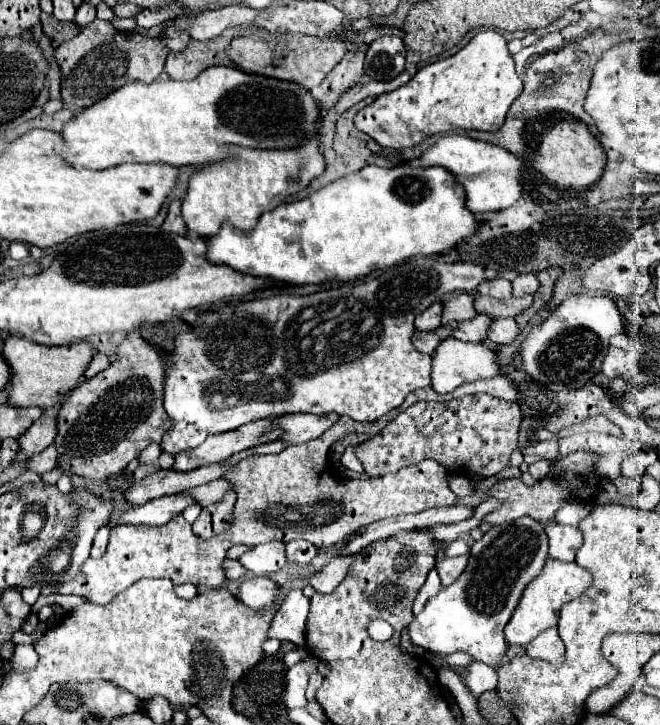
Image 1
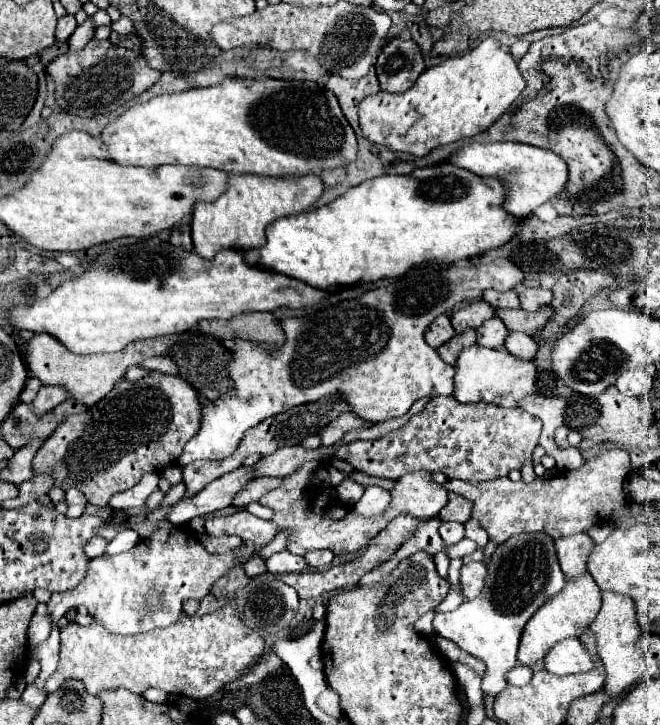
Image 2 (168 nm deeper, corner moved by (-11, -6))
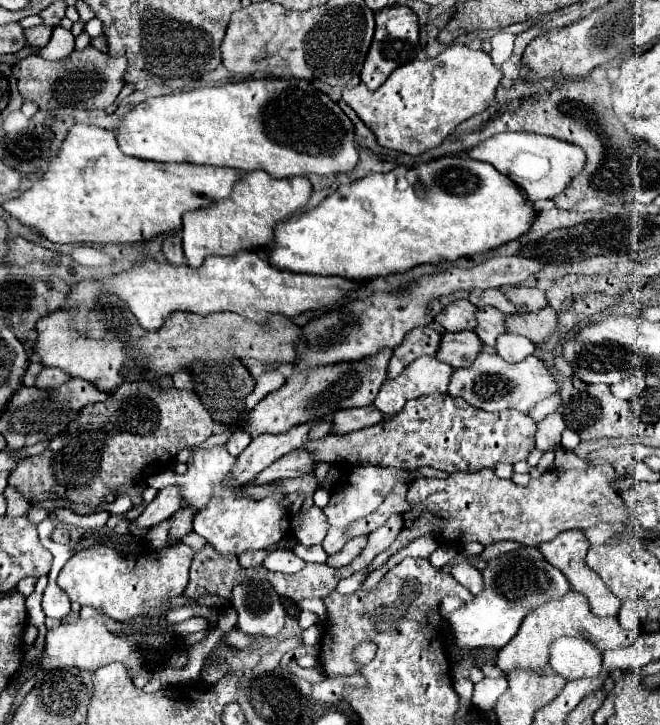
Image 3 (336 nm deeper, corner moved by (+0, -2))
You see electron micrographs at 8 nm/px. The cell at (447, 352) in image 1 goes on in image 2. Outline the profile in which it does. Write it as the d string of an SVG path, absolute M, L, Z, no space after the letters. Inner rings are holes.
M480 345L466 347L456 363L456 389L454 397L462 403L474 403L474 401L484 401L484 403L494 403L502 407L518 407L518 401L528 397L528 395L538 395L536 387L536 365L534 361L524 361L516 359L504 349L488 349Z

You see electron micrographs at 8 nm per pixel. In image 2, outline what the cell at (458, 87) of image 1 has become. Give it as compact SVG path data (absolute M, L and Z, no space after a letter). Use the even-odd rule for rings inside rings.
M486 37L470 53L450 57L444 63L426 69L416 79L416 83L404 93L392 95L386 91L378 91L374 95L364 97L364 101L360 101L358 105L360 127L362 127L364 137L370 139L372 143L384 145L390 151L404 151L416 157L424 157L434 147L448 145L448 143L454 143L466 137L474 137L482 133L484 129L488 129L514 103L514 99L522 93L524 87L526 87L526 81L522 79L514 57L508 51L500 49L500 43L496 39Z

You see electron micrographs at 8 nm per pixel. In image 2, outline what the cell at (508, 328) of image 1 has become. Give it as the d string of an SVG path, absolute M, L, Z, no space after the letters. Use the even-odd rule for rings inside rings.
M510 333L506 339L506 349L518 359L534 359L538 345L530 335L524 333Z

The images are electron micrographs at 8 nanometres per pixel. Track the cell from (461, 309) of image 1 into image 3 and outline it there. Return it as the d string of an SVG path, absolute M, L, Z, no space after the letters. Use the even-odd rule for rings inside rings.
M455 301L449 303L437 317L435 323L449 331L449 333L457 333L457 331L465 331L465 329L475 329L475 311L477 307L471 301Z

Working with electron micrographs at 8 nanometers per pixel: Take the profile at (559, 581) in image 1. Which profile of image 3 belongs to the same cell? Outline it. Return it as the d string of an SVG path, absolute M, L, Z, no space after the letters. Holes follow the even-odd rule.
M571 589L563 599L557 601L547 601L545 605L539 605L537 609L533 609L533 613L529 613L517 635L509 641L509 645L505 645L505 649L499 651L497 655L497 667L503 669L503 673L511 673L515 669L529 669L529 671L537 671L541 673L541 669L547 669L547 659L549 659L549 645L557 639L557 637L583 637L591 643L595 643L599 649L619 649L619 647L627 647L637 639L637 633L621 629L621 625L617 621L609 621L609 619L599 619L589 611L589 605L585 601L585 595L577 593L575 589Z

